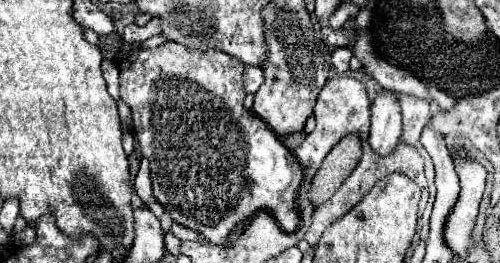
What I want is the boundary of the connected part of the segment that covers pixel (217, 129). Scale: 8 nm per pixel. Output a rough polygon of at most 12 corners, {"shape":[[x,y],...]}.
{"shape":[[165,42],[119,72],[171,218],[285,232],[303,170],[243,62]]}

